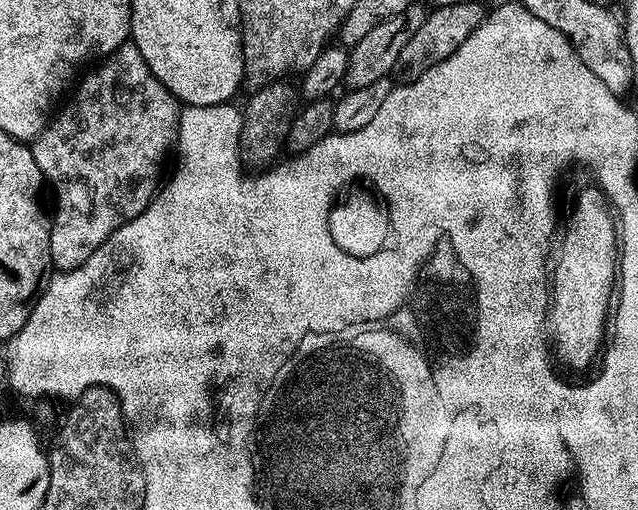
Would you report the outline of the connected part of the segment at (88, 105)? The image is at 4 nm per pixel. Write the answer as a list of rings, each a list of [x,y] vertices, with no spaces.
[[[126,42],[117,48],[109,56],[104,57],[96,65],[90,76],[82,75],[79,83],[72,89],[71,95],[64,101],[65,109],[61,113],[58,111],[56,115],[50,119],[43,131],[34,136],[31,141],[33,157],[39,166],[42,177],[46,181],[53,183],[53,188],[57,191],[57,213],[51,216],[51,246],[49,247],[49,263],[57,272],[70,272],[75,270],[80,264],[85,264],[87,258],[91,258],[91,254],[102,242],[109,237],[115,230],[119,230],[129,220],[133,220],[139,214],[143,214],[143,210],[153,201],[154,196],[159,191],[159,185],[162,183],[161,167],[165,164],[165,155],[174,151],[177,143],[177,128],[181,125],[182,105],[177,97],[169,92],[167,86],[163,82],[159,82],[159,78],[155,74],[151,74],[151,70],[147,66],[147,62],[143,58],[143,54],[133,45],[132,42]]]

